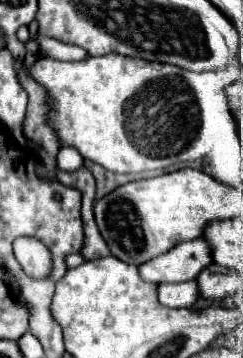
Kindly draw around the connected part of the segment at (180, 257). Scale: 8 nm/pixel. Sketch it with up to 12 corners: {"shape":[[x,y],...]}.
{"shape":[[203,238],[177,244],[147,264],[143,280],[187,282],[211,264]]}

